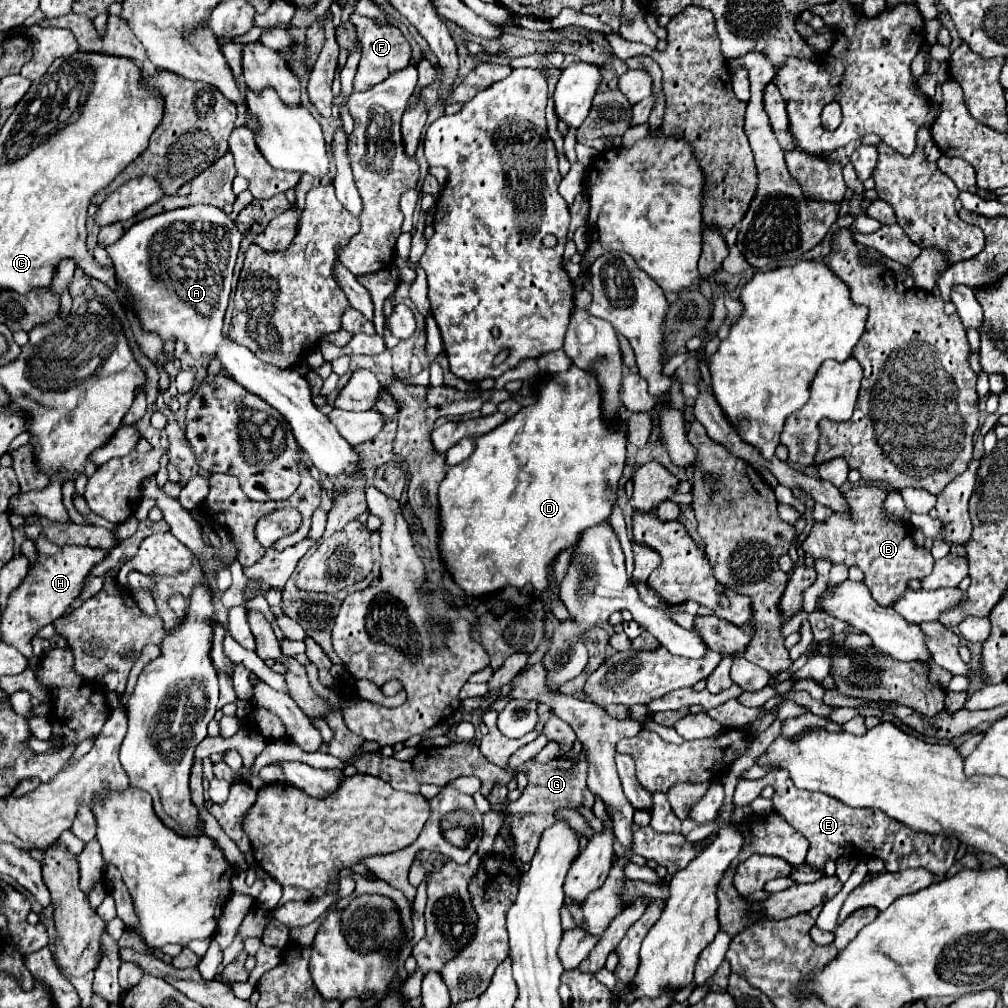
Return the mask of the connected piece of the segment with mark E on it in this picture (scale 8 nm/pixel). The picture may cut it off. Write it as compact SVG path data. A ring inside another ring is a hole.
M787 769L769 771L763 779L755 779L755 781L741 779L737 783L733 803L735 805L751 803L759 795L759 789L767 785L775 789L773 803L775 803L777 813L781 813L791 827L795 827L801 835L809 839L811 845L807 853L807 863L815 869L823 869L827 859L837 859L839 855L869 855L869 857L881 859L887 871L901 871L907 867L925 867L933 871L937 879L943 879L947 869L955 861L955 853L959 847L959 841L955 841L955 837L915 833L907 829L903 823L875 809L853 809L823 793L797 789Z

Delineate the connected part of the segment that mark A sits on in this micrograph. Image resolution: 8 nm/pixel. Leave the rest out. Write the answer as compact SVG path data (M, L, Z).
M191 205L191 207L173 209L173 211L135 223L117 243L107 247L107 253L113 259L117 279L127 289L127 295L131 297L131 303L133 303L135 317L139 319L139 325L145 333L159 335L163 343L183 341L187 345L189 355L195 359L209 357L209 359L221 361L221 367L223 371L229 373L229 377L233 377L239 385L243 385L253 395L267 401L273 409L277 409L289 421L299 447L321 473L329 477L341 477L341 475L357 477L361 473L361 455L355 451L353 445L349 445L335 431L335 425L329 421L329 417L323 415L315 407L307 379L301 373L295 373L295 369L281 371L261 361L247 347L235 343L229 335L223 333L223 315L225 315L229 293L231 293L231 277L233 277L233 267L235 267L241 237L243 233L239 233L235 221L221 209L213 205Z

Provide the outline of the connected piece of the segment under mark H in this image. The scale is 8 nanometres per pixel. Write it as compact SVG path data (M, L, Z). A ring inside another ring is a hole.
M35 519L27 521L25 533L27 533L27 537L31 537L35 541L37 551L39 551L39 561L29 571L25 581L9 595L7 609L1 617L1 639L5 643L13 645L15 649L19 649L19 653L23 653L29 660L31 669L36 671L39 669L40 660L31 651L31 639L35 637L35 633L41 627L63 617L67 607L71 607L73 601L81 595L85 581L91 575L91 569L97 563L101 563L109 555L109 551L99 549L99 547L87 547L87 545L63 545L63 547L59 547L59 545L55 545L43 537L41 525Z

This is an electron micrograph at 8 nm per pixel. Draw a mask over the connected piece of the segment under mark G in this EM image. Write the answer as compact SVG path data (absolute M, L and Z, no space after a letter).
M553 759L549 763L523 763L517 771L527 771L529 777L529 785L525 787L523 795L511 803L511 813L521 813L523 817L513 817L511 819L511 835L517 841L517 849L515 849L515 857L519 857L523 863L527 863L537 849L539 837L541 833L555 823L553 811L559 807L577 807L577 805L585 805L585 807L593 807L595 797L589 791L585 777L587 777L587 763L585 761L577 761L573 763L571 759Z

